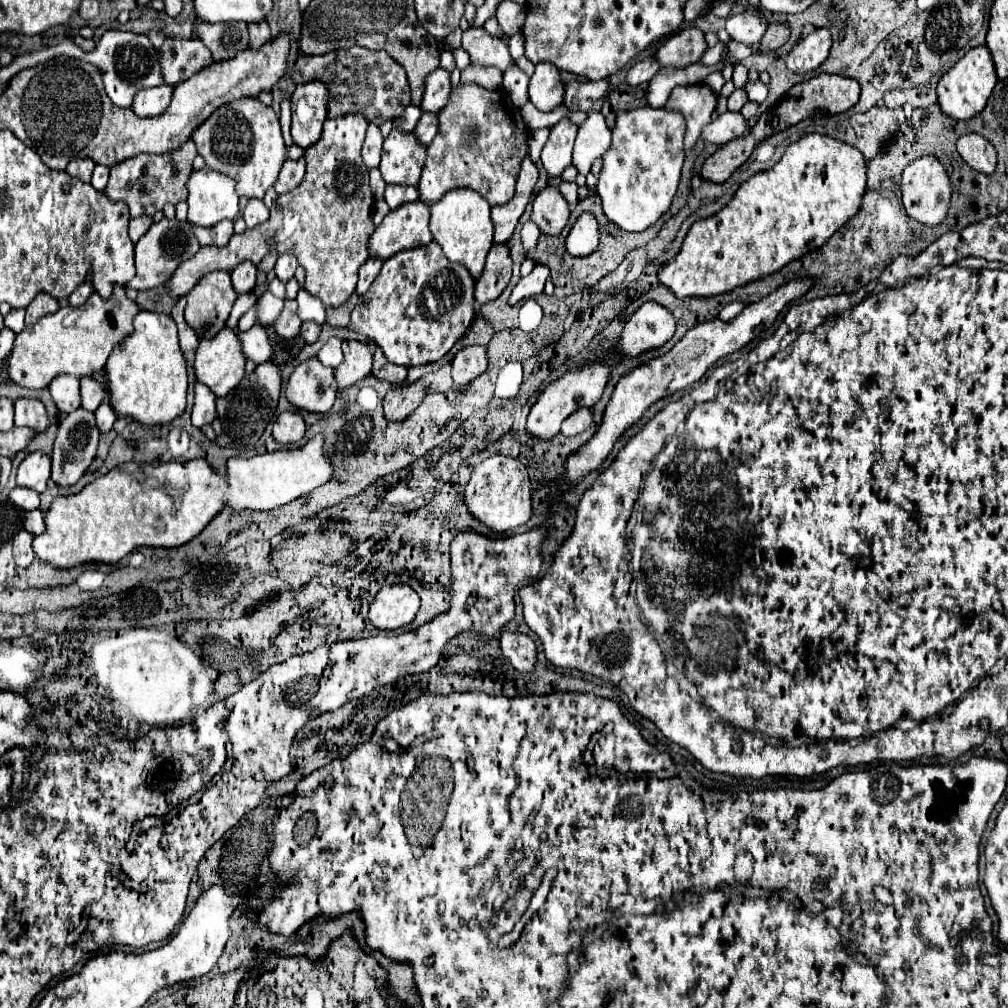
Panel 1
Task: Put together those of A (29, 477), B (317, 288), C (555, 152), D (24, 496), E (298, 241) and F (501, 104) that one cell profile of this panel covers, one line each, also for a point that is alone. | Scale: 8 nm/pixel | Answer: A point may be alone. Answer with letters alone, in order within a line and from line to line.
A
B E
C
D
F

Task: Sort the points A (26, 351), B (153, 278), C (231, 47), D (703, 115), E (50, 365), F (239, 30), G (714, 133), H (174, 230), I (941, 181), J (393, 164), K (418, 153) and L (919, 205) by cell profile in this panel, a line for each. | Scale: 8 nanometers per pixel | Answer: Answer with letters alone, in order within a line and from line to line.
A E
B H
C F
D
G
I L
J K

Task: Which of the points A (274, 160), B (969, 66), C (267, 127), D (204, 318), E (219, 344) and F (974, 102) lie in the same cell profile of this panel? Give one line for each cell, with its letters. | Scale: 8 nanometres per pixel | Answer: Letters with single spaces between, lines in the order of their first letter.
A C
B F
D
E

